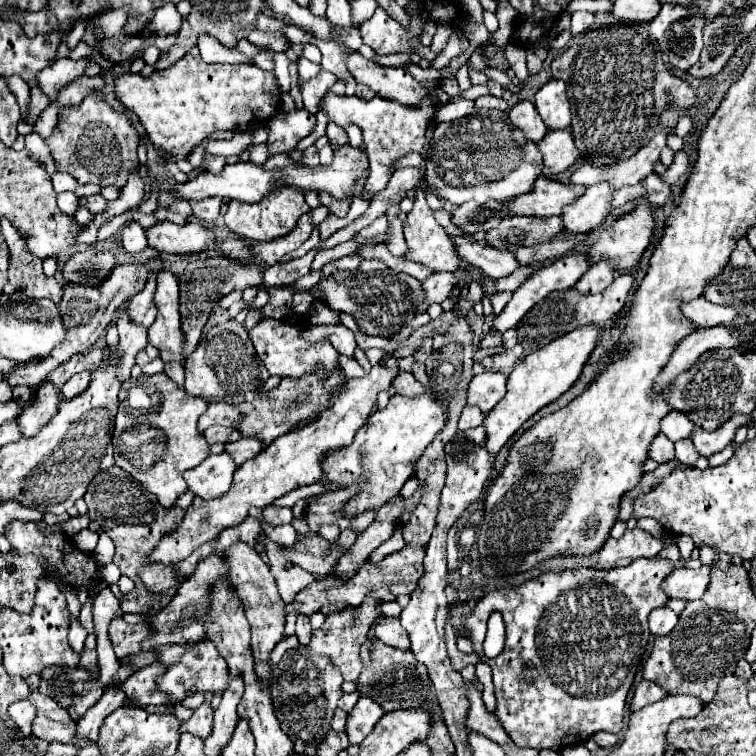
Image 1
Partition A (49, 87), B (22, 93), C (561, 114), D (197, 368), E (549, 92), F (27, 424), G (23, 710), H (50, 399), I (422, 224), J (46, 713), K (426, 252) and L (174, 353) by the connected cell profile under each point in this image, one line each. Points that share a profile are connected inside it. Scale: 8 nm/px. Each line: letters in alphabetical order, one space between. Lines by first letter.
A
B
C E
D
F H
G
I K
J
L

